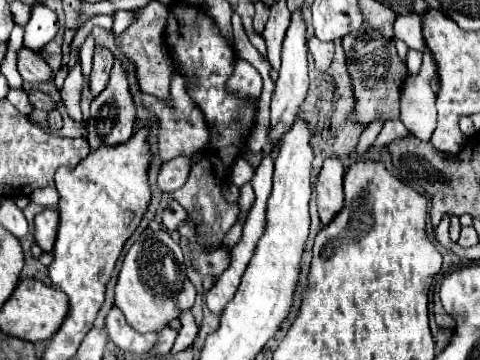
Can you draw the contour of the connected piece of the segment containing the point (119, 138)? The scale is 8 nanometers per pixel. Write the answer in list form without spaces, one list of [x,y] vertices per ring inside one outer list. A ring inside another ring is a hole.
[[[114,63],[114,69],[110,73],[110,83],[108,87],[92,99],[90,103],[90,119],[86,121],[88,123],[88,145],[90,145],[90,151],[96,151],[98,147],[114,147],[114,145],[120,145],[124,143],[126,139],[132,137],[134,133],[134,103],[132,103],[132,97],[128,93],[128,81],[126,81],[126,75],[124,75],[124,69],[120,67],[120,63]]]

